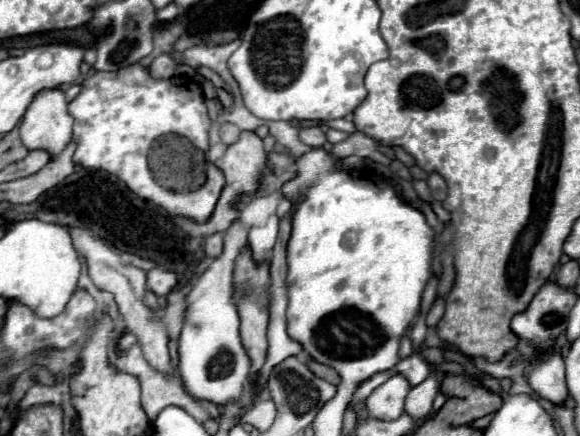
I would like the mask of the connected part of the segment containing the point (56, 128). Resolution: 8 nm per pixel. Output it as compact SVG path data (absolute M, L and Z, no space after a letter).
M59 88L39 92L23 116L21 142L29 152L43 150L43 152L49 152L51 160L55 160L65 150L65 146L71 144L71 140L73 140L73 118L67 112L65 94Z

